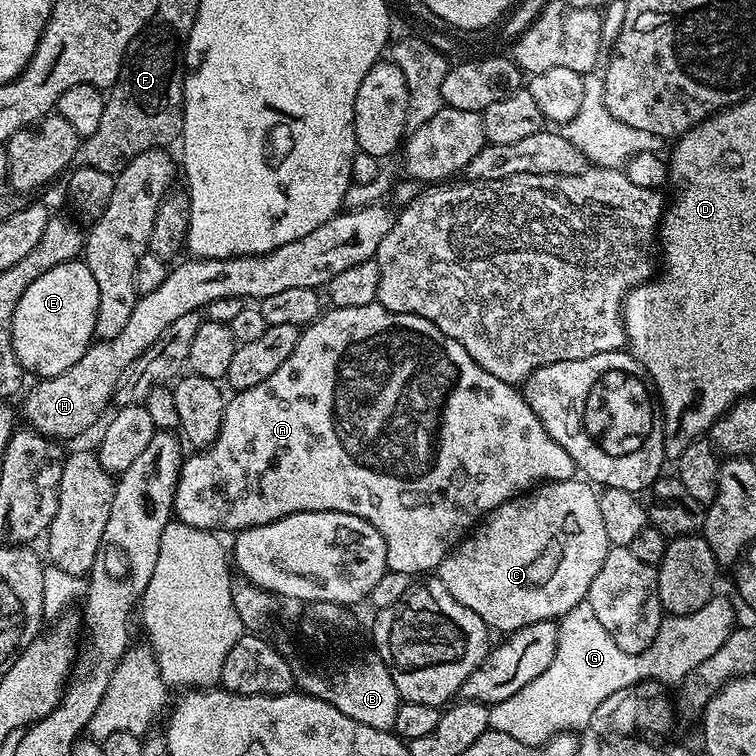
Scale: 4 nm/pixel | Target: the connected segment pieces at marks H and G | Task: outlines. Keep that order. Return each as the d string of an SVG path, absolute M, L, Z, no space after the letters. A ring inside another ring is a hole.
M377 202L353 212L341 211L318 226L318 230L306 234L306 238L298 238L298 242L290 242L275 248L273 252L265 252L263 256L231 256L213 260L187 258L182 261L176 269L173 267L169 271L162 286L137 299L120 334L93 343L86 354L82 354L82 358L70 366L70 370L41 379L32 389L27 389L28 397L27 392L23 397L27 427L65 442L71 436L82 435L96 423L99 425L109 411L108 403L113 403L116 390L129 368L162 334L162 330L170 322L177 321L182 314L207 309L214 298L259 302L270 298L270 294L278 294L297 286L320 290L338 278L342 270L350 270L350 266L358 266L358 262L373 259L378 246L382 246L382 238L390 234L396 221L394 212L386 205L387 203Z
M713 595L708 604L702 606L702 610L694 610L694 614L665 615L651 646L636 654L618 648L588 603L574 606L574 610L558 621L560 630L554 662L550 662L534 682L526 682L518 694L510 694L510 698L489 707L489 729L502 731L528 746L538 747L559 732L585 728L598 704L616 690L644 680L659 680L667 686L679 685L690 670L702 666L702 662L706 662L706 658L710 658L737 627L738 620L731 602L720 595Z

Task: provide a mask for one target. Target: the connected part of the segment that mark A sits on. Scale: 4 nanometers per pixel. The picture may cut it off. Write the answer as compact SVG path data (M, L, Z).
M378 303L367 304L366 306L346 306L345 308L329 307L317 320L307 325L301 331L300 337L298 338L298 346L294 346L294 354L290 354L290 358L286 358L286 362L282 362L282 366L278 366L278 370L274 370L274 374L270 374L270 378L262 378L262 382L258 382L258 386L250 386L250 390L242 390L241 392L235 393L225 403L224 417L222 418L222 426L220 427L218 438L212 443L211 448L205 448L192 455L196 456L189 455L184 463L180 465L180 477L176 483L174 500L172 502L172 511L175 519L181 520L186 526L206 528L209 530L221 530L220 528L225 528L229 534L235 534L242 528L262 526L263 524L269 524L275 520L286 518L290 514L298 514L299 512L341 512L342 514L354 514L358 518L370 522L370 526L374 526L374 530L378 530L378 534L382 534L382 538L386 542L388 571L401 572L410 577L415 577L417 575L416 572L428 574L431 573L428 572L431 568L432 571L439 569L441 562L444 561L444 557L456 547L457 543L463 540L471 529L475 528L488 513L492 512L498 506L502 506L506 501L512 500L514 497L545 482L571 480L578 472L576 463L570 458L570 454L566 454L566 450L562 446L558 446L558 442L554 442L554 438L550 438L550 434L542 426L538 414L534 414L532 407L524 400L523 391L519 387L502 382L502 378L494 378L494 374L482 370L482 366L478 366L478 362L474 362L474 358L470 358L470 354L466 354L466 350L458 342L454 342L454 338L442 334L442 330L438 330L438 326L434 326L426 318L415 316L414 314L406 314L405 312L391 312Z

